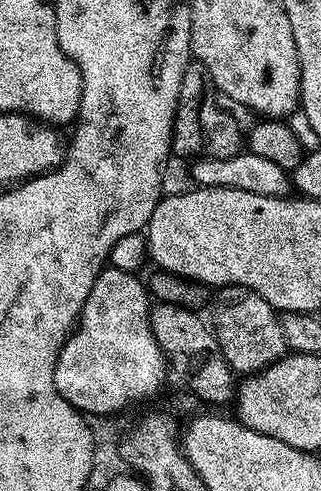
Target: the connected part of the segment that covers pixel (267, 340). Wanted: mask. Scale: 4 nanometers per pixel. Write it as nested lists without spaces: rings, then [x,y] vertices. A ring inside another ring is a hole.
[[[225,286],[216,294],[219,295],[209,322],[225,360],[236,375],[254,376],[288,353],[280,315],[260,294],[244,286]]]

